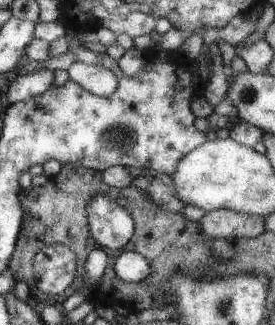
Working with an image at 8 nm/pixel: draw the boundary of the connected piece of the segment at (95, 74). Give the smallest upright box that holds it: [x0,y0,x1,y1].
[68,62,118,97]

